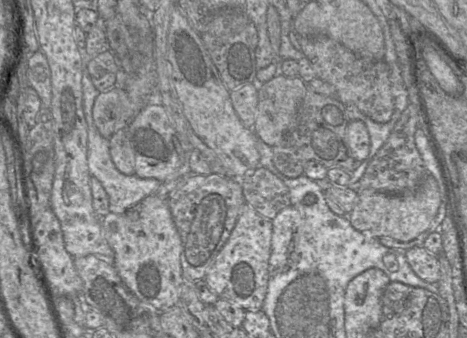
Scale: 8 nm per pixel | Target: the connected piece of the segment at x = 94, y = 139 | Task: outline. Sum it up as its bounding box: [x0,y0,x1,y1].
[82,72,162,214]

